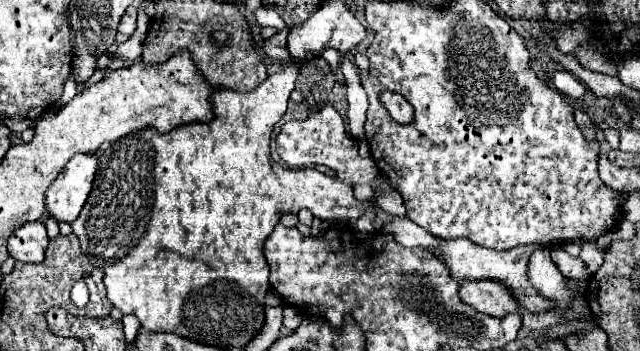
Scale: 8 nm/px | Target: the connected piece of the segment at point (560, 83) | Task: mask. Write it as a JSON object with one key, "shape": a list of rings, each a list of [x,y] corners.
{"shape":[[[566,70],[556,71],[553,75],[553,83],[557,90],[573,98],[581,98],[585,94],[583,83]]]}

